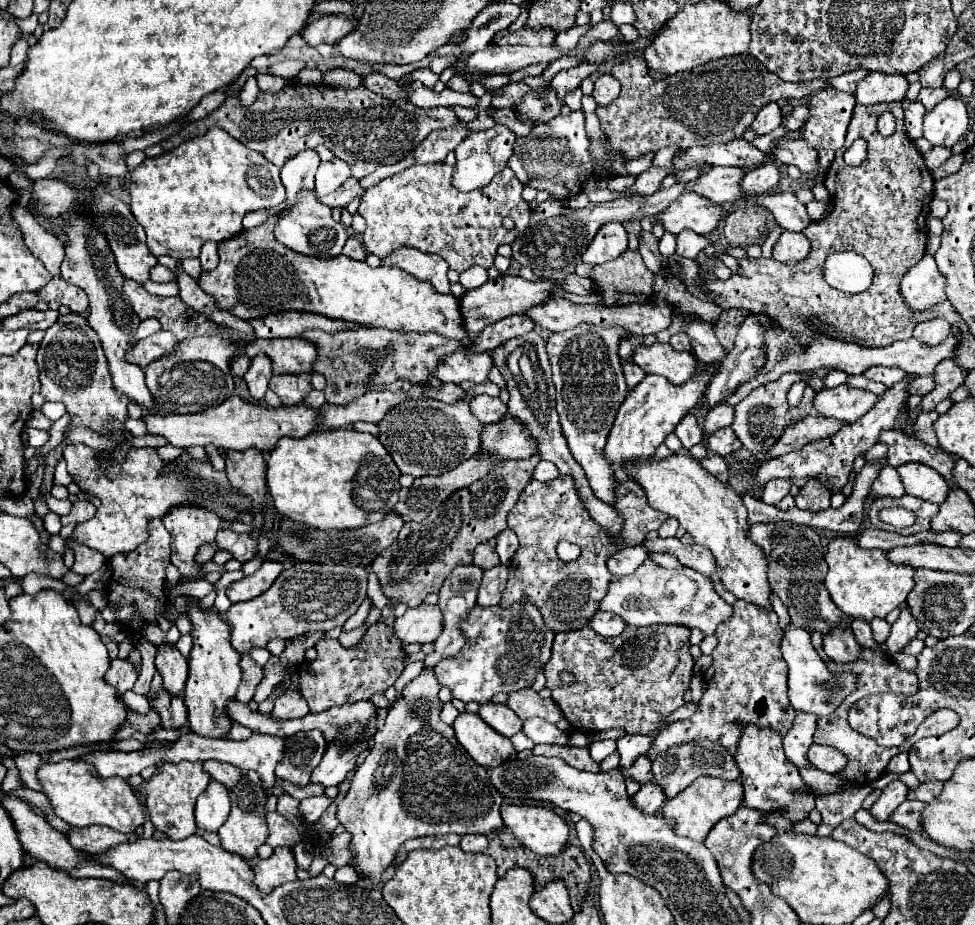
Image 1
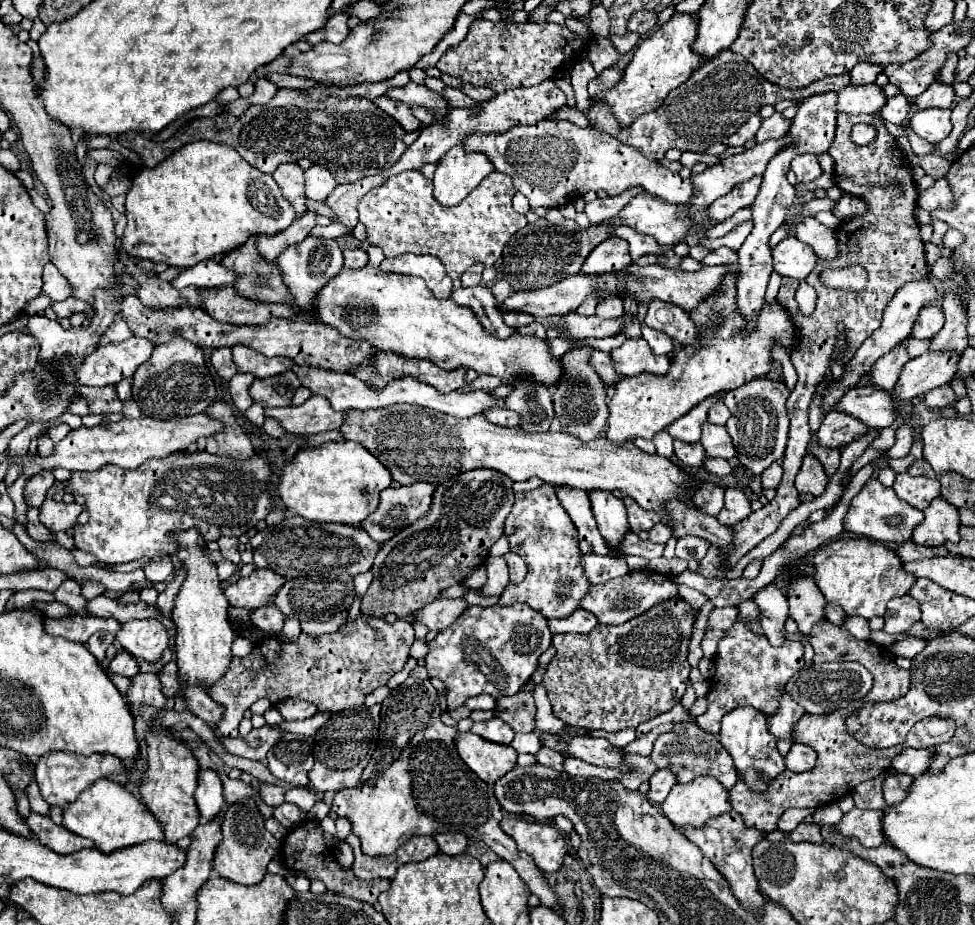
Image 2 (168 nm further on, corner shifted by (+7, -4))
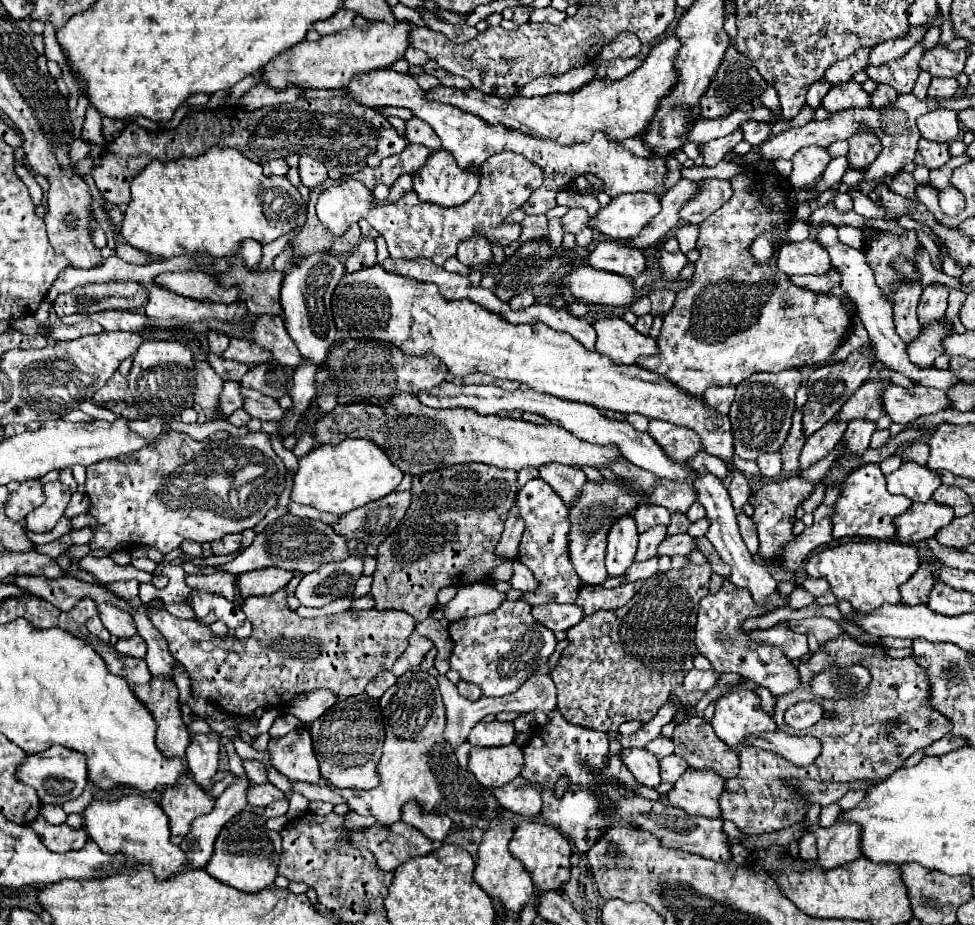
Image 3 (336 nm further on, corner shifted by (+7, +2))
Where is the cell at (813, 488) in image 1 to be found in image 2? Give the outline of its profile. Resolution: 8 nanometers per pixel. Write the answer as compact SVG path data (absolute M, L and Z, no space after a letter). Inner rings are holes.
M807 455L803 459L803 465L797 473L797 479L795 479L795 489L799 491L799 495L803 493L811 493L811 495L821 495L825 491L825 485L827 485L829 477L823 469L823 465L813 459L811 455Z

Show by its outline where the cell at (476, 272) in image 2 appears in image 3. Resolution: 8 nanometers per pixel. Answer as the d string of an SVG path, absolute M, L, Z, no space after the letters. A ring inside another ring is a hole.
M475 233L475 237L471 237L471 241L461 241L457 247L457 259L467 267L477 267L477 265L483 265L485 261L489 261L491 245L489 245L487 237L483 237L481 233Z

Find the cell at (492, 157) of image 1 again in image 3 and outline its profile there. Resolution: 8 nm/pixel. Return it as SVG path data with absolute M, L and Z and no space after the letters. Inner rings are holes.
M447 151L431 153L423 167L413 173L413 191L421 201L441 207L457 207L473 197L479 173L461 171Z

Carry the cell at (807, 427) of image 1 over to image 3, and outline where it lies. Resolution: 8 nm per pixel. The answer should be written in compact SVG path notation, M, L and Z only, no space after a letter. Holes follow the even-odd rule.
M869 379L865 381L841 407L835 419L851 421L851 419L869 419L877 421L883 417L883 403L879 401L879 393L883 393L883 385L891 385L889 379Z

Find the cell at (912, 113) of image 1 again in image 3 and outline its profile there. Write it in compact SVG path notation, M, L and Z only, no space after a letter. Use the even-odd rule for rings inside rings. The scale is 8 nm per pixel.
M877 85L877 89L871 93L871 101L873 101L873 109L881 109L883 105L895 101L897 93L895 89L891 89L889 85Z

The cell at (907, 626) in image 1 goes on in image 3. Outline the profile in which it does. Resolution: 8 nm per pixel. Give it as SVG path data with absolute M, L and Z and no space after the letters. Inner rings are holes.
M921 565L915 575L901 585L901 601L907 605L919 605L929 601L929 593L935 585L935 569L929 565Z

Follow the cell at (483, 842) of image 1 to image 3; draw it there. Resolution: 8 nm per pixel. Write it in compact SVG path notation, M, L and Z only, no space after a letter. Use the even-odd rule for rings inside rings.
M409 801L407 805L403 805L403 821L419 831L423 831L429 839L433 841L443 841L449 831L451 831L451 819L447 815L439 815L439 813L421 813L421 811L413 811L413 803Z

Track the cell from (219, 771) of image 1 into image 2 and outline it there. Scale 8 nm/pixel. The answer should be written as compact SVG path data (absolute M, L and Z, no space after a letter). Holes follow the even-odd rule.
M219 773L219 777L223 783L223 795L225 795L227 803L237 803L237 801L243 801L245 797L255 799L255 791L251 785L243 783L241 779L231 779L225 773Z

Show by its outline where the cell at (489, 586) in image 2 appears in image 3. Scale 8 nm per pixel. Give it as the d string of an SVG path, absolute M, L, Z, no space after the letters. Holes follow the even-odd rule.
M511 507L509 513L507 513L507 521L505 521L501 541L497 545L497 553L505 555L507 559L515 559L521 535L523 535L523 517L519 517L517 507Z

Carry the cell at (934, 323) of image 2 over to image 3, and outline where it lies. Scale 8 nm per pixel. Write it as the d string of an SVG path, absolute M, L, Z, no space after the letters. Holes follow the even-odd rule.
M925 287L921 301L919 301L919 321L927 323L927 321L937 321L945 317L945 309L947 309L947 295L949 289L947 287Z

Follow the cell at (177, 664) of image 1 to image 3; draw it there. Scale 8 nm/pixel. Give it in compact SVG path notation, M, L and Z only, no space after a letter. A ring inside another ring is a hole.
M97 605L101 623L109 629L115 637L133 637L137 635L137 629L133 625L133 619L127 611L115 609L115 605Z

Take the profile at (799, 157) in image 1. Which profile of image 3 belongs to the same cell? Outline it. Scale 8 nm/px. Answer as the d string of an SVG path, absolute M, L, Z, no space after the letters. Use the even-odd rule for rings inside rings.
M825 147L799 149L793 157L793 173L789 175L789 183L793 189L803 189L805 185L815 183L823 175L829 161L831 157Z

